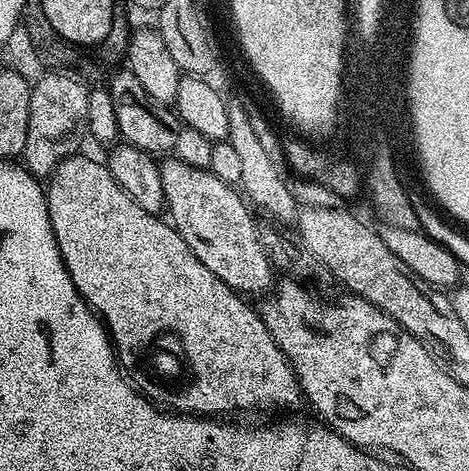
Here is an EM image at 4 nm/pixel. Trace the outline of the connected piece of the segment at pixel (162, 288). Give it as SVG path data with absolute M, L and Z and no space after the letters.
M85 155L68 156L66 160L59 162L52 176L48 177L45 201L51 218L51 230L55 234L59 254L71 274L71 282L75 282L75 290L79 290L81 297L101 317L113 342L118 365L127 373L134 389L162 409L172 410L177 414L196 414L202 418L213 418L221 414L217 412L233 412L236 408L285 408L288 404L295 403L297 399L300 401L303 393L297 385L297 375L293 373L293 368L283 354L283 350L279 350L275 338L271 338L267 326L261 320L260 311L256 307L252 308L251 305L244 304L241 301L244 299L238 293L219 278L215 278L215 274L211 274L211 270L207 270L207 266L203 266L203 262L195 258L191 246L183 242L183 238L172 223L164 219L161 221L160 215L143 210L143 206L131 202L131 198L121 189L119 182L111 178L108 167L102 161L100 164L99 161Z

